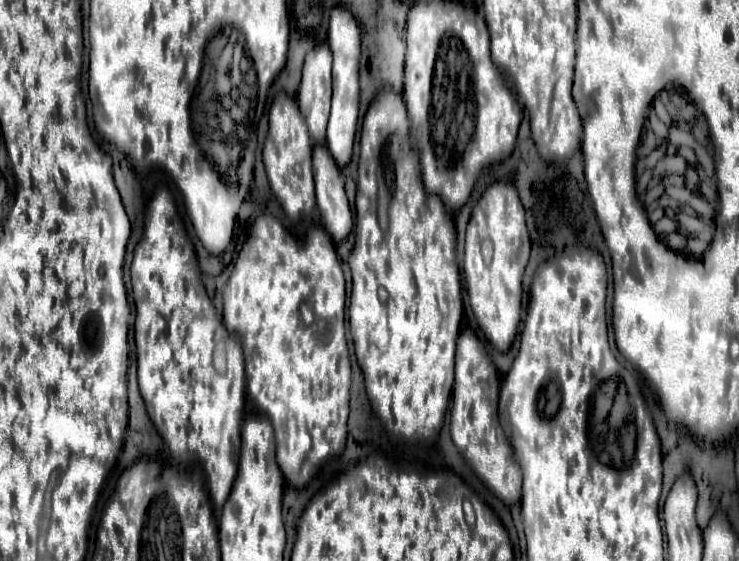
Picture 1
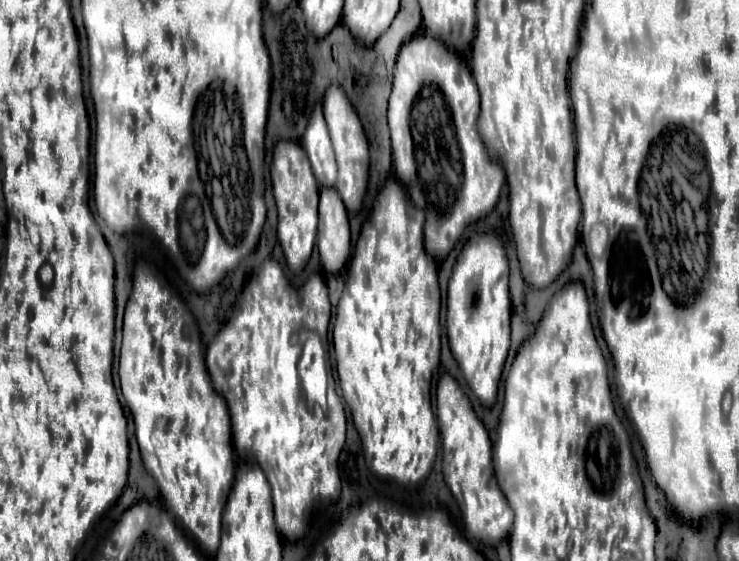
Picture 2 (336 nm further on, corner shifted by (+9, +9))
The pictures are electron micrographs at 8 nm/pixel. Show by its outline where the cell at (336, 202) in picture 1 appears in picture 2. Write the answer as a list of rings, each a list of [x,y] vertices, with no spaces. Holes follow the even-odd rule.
[[[320,189],[318,207],[318,251],[322,267],[328,275],[336,275],[346,267],[350,257],[350,225],[346,207],[336,189]]]

